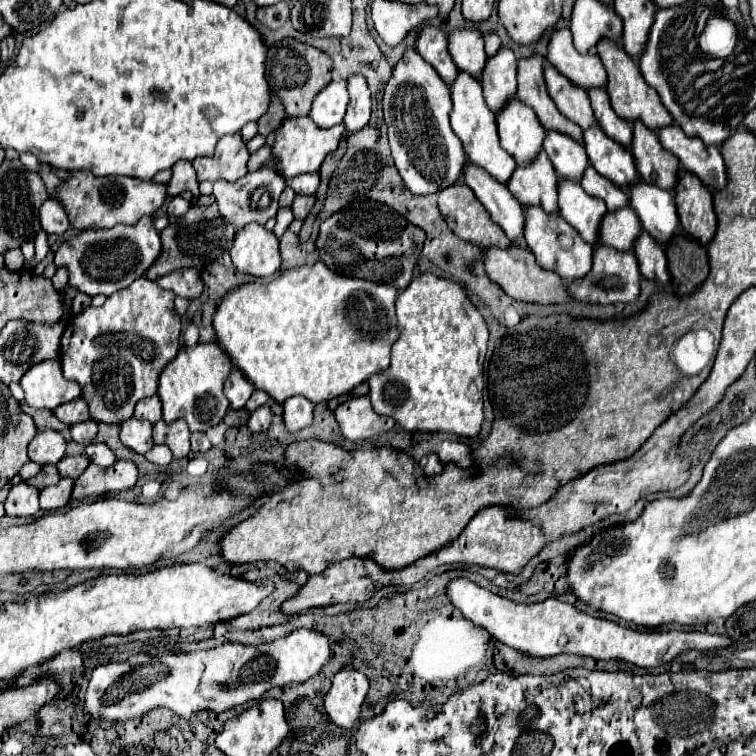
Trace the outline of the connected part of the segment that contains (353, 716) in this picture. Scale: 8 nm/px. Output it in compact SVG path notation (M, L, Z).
M342 668L334 676L332 688L324 696L324 708L330 720L340 728L352 728L358 720L368 688L368 678L360 670Z

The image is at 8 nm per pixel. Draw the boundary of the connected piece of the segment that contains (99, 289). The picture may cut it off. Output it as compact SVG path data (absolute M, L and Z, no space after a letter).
M144 216L136 224L118 224L110 230L84 230L70 242L60 246L54 256L58 268L68 268L70 286L88 296L104 294L110 296L122 288L128 288L136 278L144 276L146 270L158 260L162 252L160 232L154 228L154 218Z

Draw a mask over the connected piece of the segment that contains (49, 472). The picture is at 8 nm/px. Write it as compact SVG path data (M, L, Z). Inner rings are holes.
M48 464L48 466L44 466L34 478L28 478L26 482L28 482L30 486L38 488L38 490L44 490L44 488L48 488L48 486L52 486L52 484L58 484L58 482L60 482L60 474L58 474L58 470L56 470L54 464Z

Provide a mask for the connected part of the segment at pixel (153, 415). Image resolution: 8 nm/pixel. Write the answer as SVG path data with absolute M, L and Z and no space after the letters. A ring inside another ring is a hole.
M154 394L150 398L144 398L140 400L140 404L136 404L136 412L134 412L134 418L138 420L148 420L148 422L158 422L162 418L162 404L160 404L160 398Z

